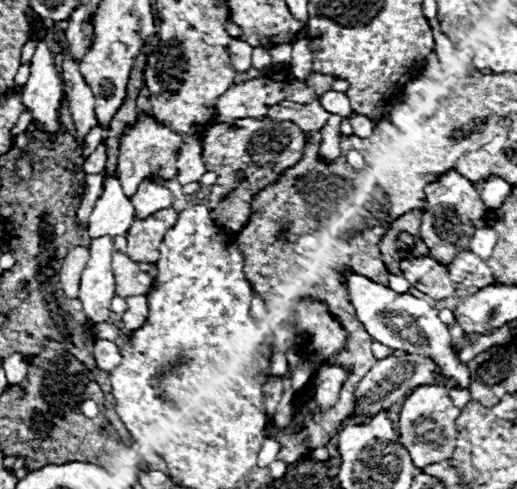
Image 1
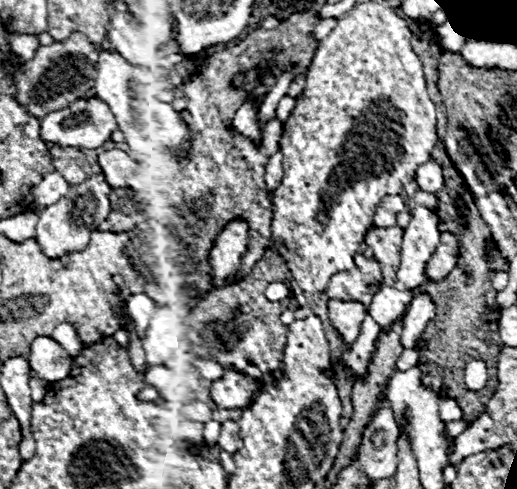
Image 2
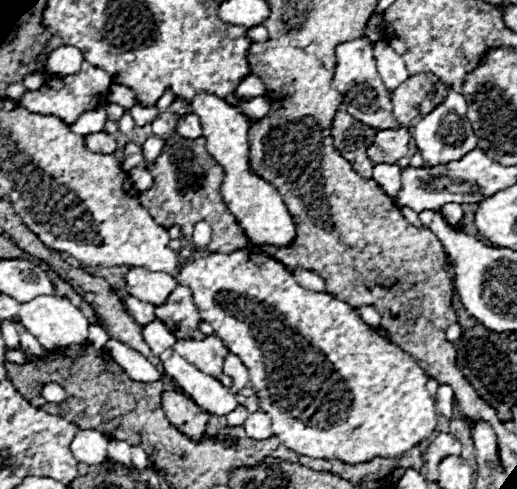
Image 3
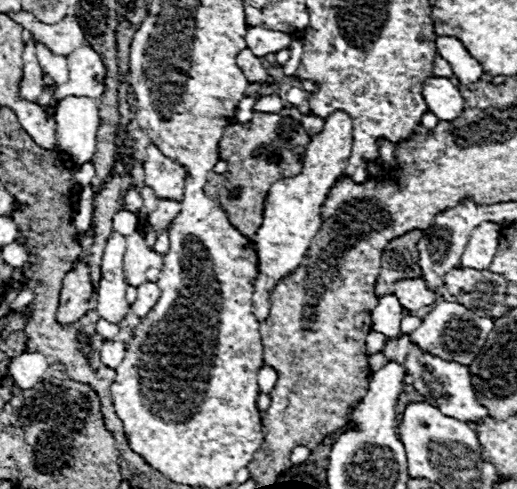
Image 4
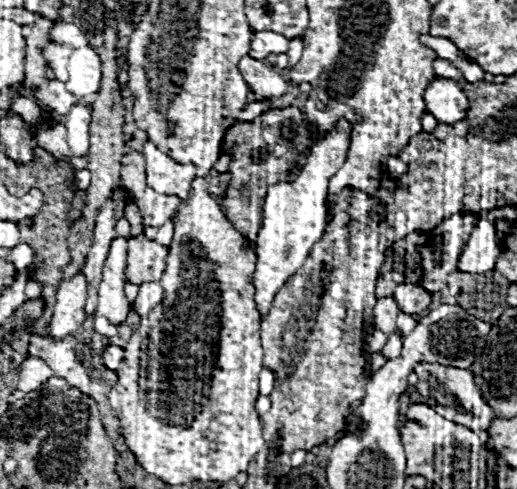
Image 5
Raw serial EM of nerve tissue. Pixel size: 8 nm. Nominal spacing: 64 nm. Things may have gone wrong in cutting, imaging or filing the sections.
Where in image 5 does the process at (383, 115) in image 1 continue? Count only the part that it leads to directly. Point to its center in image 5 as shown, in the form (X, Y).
(363, 54)

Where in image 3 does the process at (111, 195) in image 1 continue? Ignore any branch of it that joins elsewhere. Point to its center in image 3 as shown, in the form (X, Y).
(160, 337)

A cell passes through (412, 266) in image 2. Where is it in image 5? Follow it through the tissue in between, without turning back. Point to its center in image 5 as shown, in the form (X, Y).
(113, 305)

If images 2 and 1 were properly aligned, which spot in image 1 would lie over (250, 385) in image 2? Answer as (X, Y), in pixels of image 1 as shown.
(234, 109)

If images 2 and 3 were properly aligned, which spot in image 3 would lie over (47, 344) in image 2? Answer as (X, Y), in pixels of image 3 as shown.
(253, 16)

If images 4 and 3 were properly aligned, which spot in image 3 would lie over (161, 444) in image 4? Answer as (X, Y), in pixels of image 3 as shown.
(361, 441)

